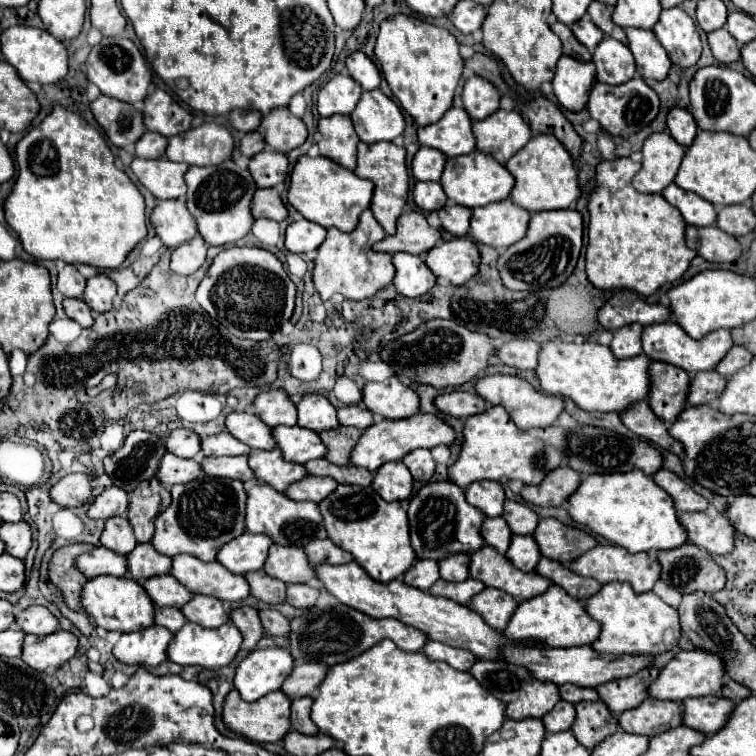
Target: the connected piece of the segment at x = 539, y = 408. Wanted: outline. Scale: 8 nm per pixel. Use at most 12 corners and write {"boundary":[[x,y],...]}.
{"boundary":[[491,375],[475,383],[489,405],[503,405],[519,429],[549,427],[559,397],[525,379]]}

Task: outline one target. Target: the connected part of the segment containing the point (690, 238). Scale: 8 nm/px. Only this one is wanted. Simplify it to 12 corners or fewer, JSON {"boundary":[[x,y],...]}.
{"boundary":[[715,225],[687,227],[687,245],[711,263],[741,257]]}

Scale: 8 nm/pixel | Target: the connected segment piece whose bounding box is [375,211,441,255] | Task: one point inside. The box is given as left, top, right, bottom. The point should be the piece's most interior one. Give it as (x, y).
(414, 235)

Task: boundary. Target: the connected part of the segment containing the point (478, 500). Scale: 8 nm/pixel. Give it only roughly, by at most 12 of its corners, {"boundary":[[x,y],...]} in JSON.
{"boundary":[[477,481],[465,489],[485,517],[503,513],[505,493],[497,481]]}

